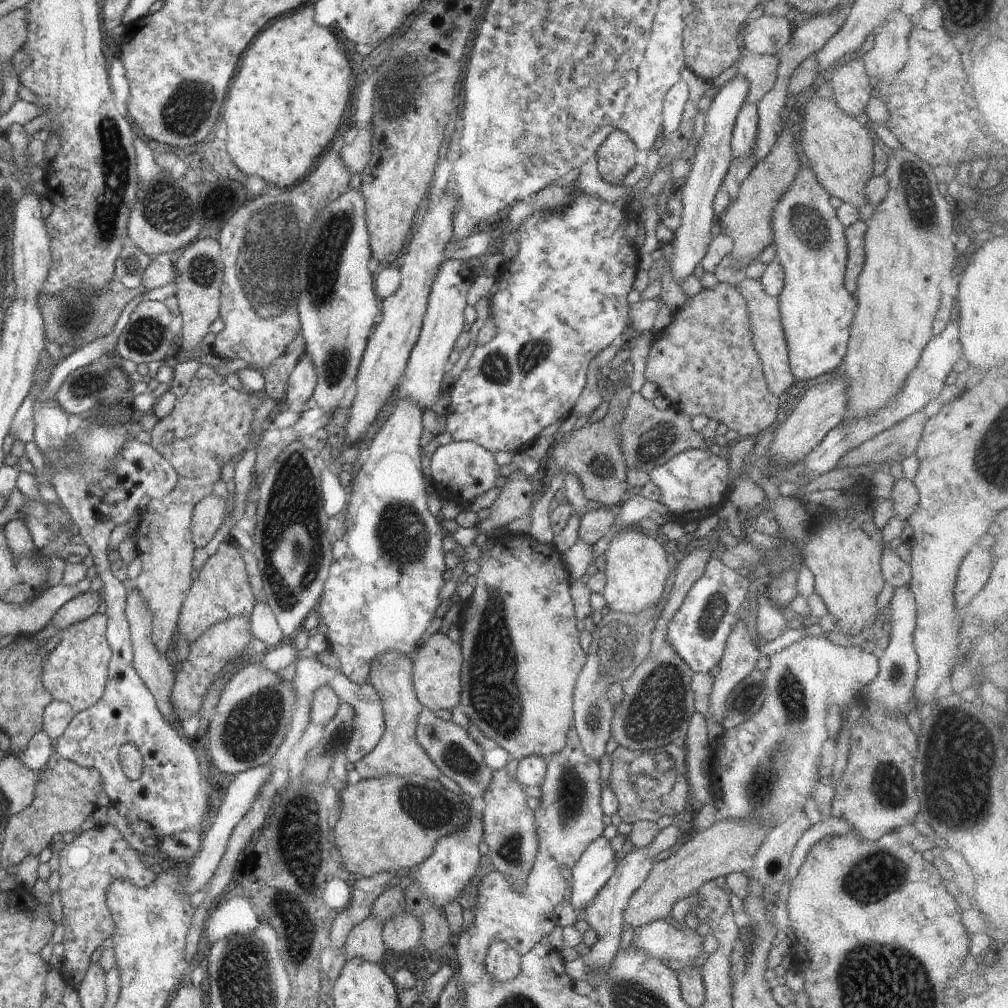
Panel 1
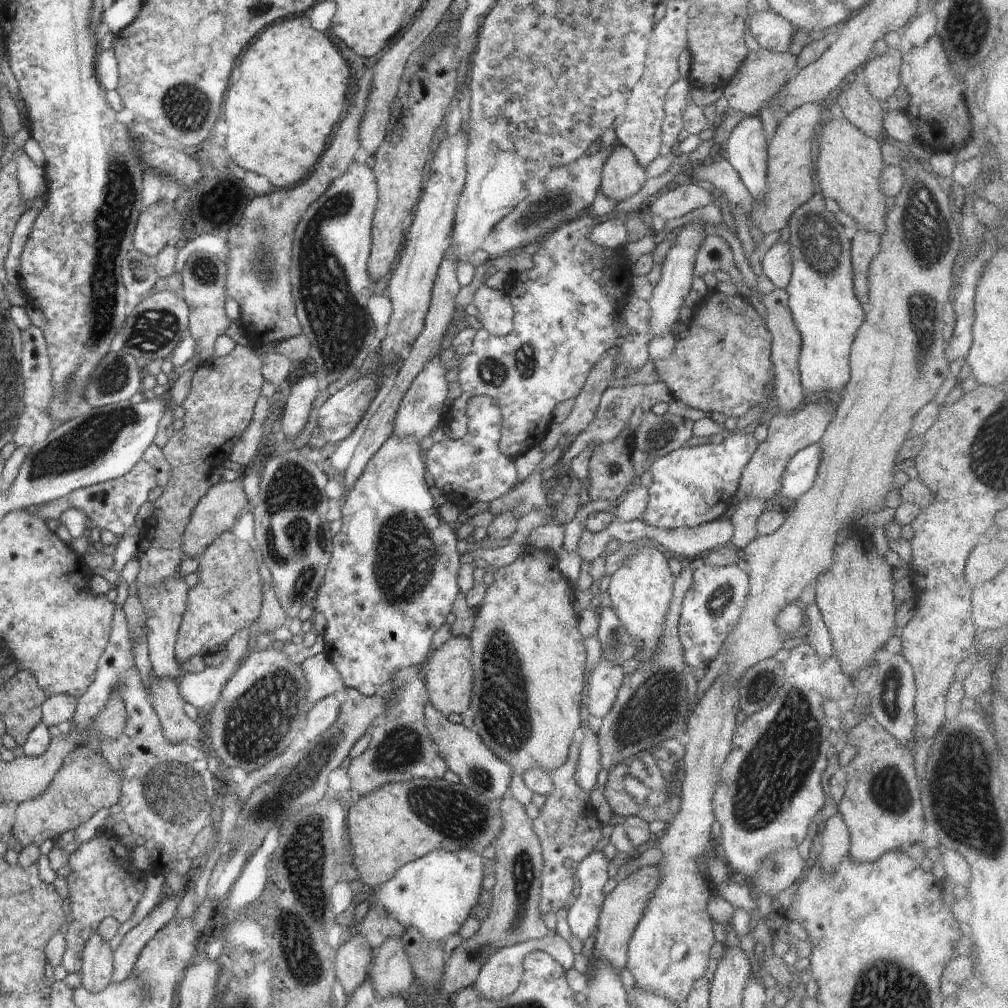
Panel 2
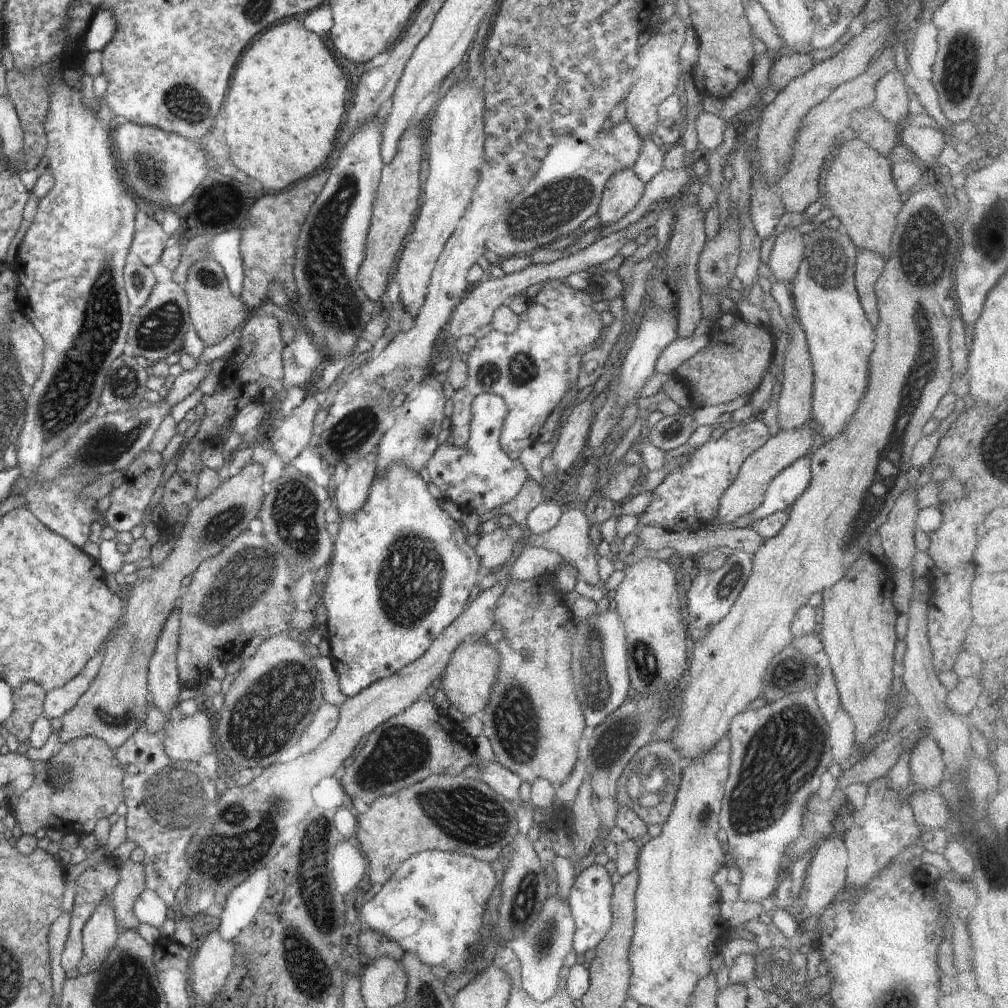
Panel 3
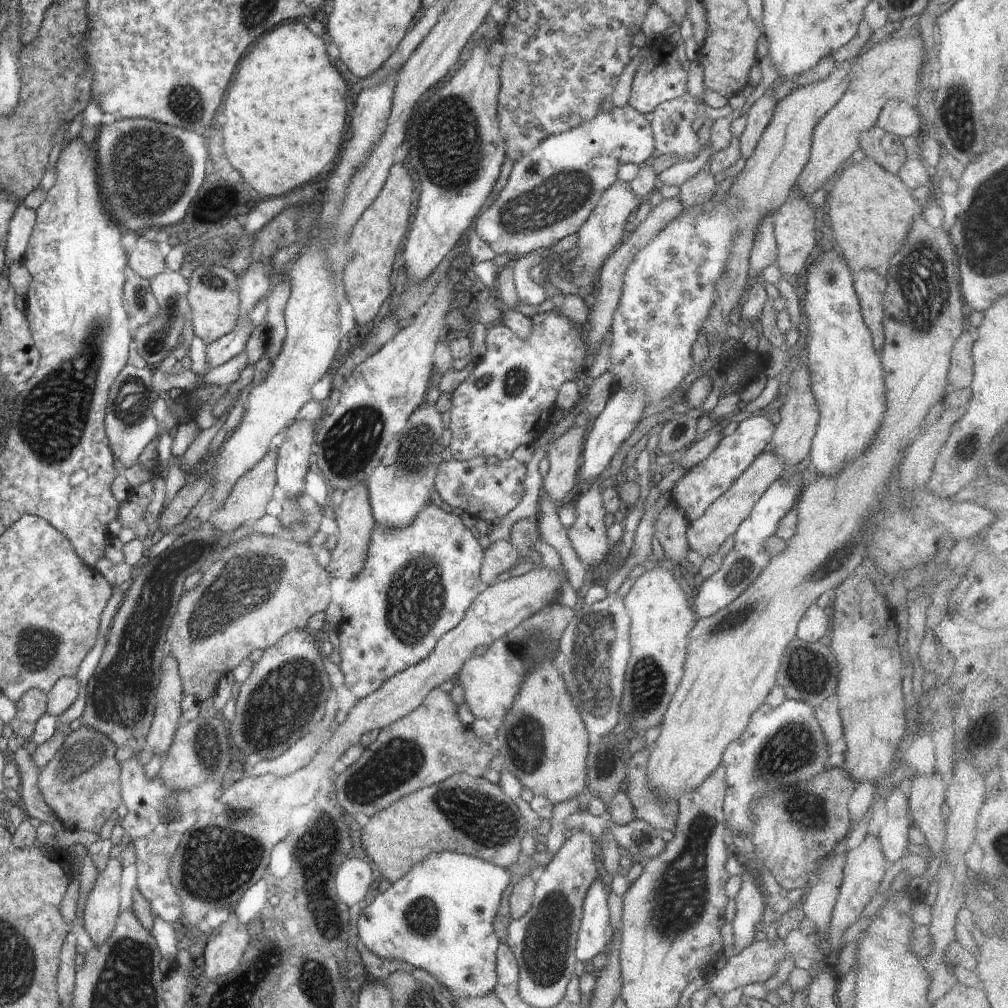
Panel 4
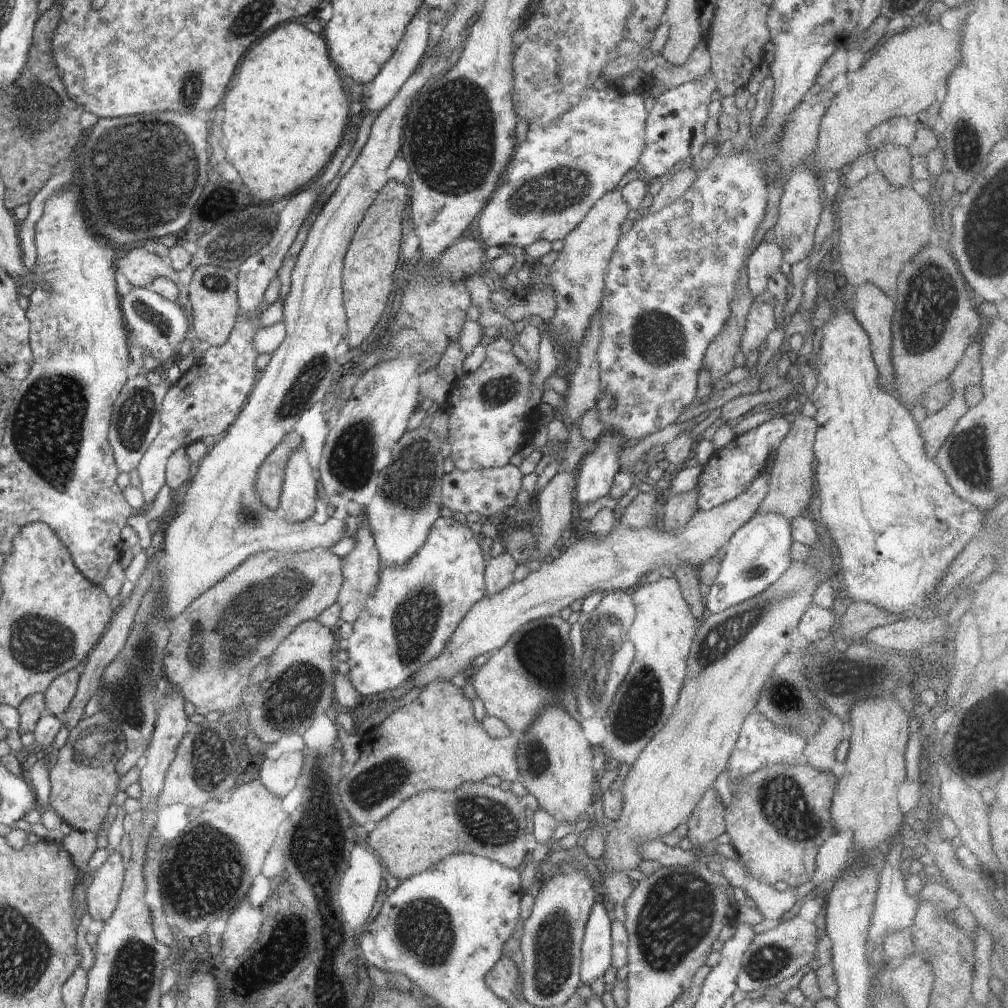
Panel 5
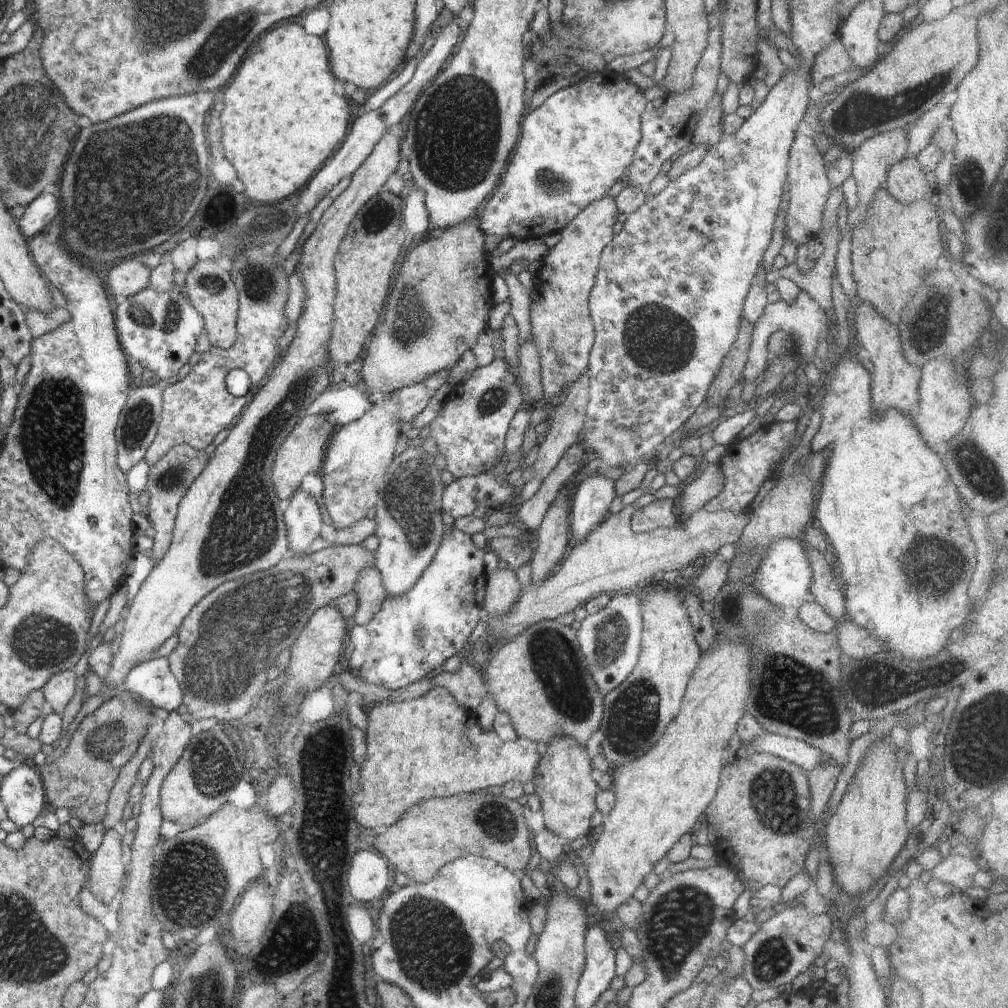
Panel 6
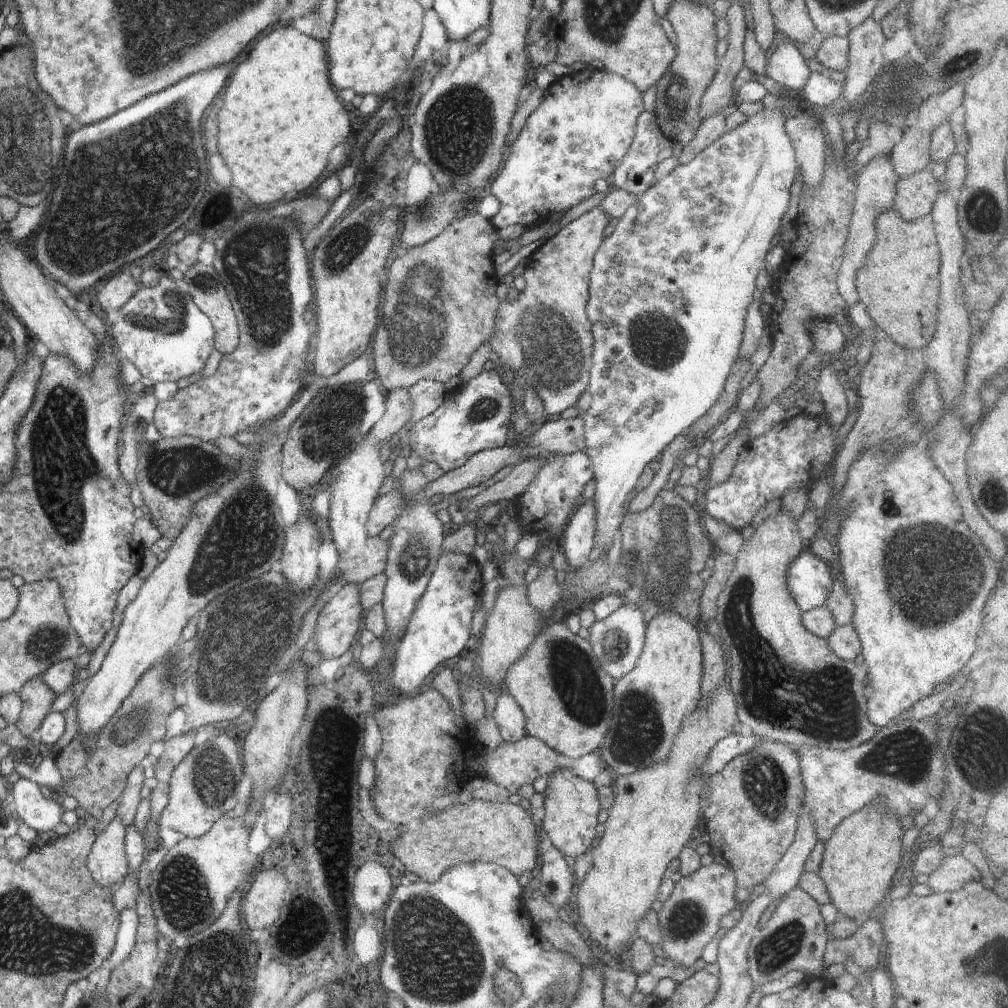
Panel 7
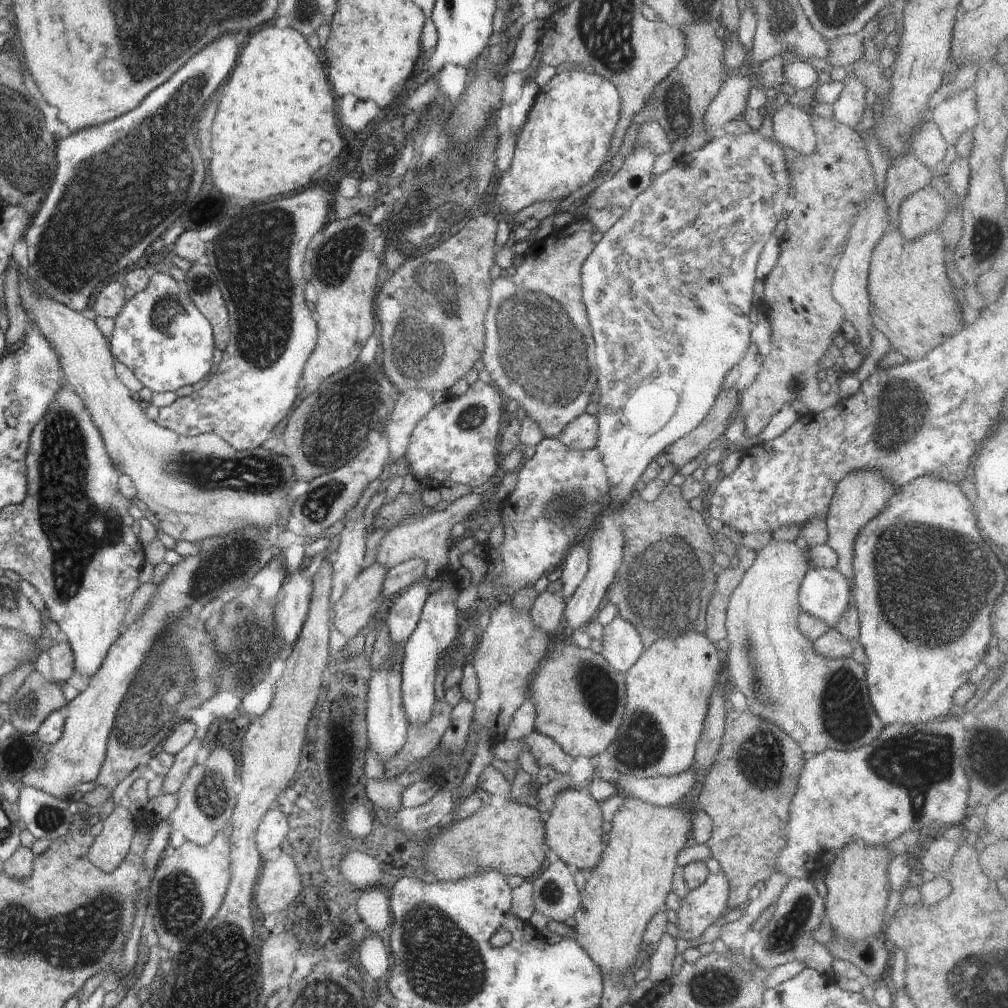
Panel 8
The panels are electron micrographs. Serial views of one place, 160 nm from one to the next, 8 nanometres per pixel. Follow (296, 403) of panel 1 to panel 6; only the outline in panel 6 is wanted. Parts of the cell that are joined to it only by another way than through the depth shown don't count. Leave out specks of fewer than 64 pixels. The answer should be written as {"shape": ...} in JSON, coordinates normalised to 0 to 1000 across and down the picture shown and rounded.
{"shape":[[[294,485],[281,508],[289,552],[300,552],[322,522],[312,493],[301,485]]]}

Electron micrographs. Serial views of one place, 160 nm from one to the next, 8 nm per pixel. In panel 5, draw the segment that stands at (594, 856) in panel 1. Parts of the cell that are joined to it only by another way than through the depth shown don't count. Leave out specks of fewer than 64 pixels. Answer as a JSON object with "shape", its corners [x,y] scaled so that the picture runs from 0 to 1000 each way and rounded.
{"shape":[[[596,891],[587,898],[580,919],[576,937],[576,955],[574,969],[577,975],[585,978],[586,974],[598,970],[606,958],[606,913],[603,904],[597,898]]]}

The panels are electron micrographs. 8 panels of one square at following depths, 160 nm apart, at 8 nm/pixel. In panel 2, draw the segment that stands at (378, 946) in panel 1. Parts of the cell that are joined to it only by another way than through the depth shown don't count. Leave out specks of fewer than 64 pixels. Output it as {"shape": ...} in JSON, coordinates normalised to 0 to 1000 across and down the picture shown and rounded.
{"shape":[[[357,926],[347,928],[334,942],[331,962],[343,988],[364,970],[371,950],[371,943],[369,946],[368,942],[369,940],[363,937],[362,931]]]}

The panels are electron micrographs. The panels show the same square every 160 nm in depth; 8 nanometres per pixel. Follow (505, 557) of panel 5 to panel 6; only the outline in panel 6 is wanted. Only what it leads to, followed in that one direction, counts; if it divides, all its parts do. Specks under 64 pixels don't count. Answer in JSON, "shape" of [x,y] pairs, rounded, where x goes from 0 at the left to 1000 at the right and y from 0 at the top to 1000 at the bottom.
{"shape":[[[497,560],[483,570],[479,605],[488,611],[500,611],[507,606],[519,582],[511,565]]]}

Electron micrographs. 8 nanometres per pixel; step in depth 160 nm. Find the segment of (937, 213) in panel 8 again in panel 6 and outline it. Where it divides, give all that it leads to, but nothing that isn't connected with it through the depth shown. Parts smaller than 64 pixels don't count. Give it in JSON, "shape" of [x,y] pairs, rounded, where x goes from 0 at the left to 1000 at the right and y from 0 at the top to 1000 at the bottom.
{"shape":[[[901,155],[880,167],[877,186],[887,197],[892,198],[895,202],[901,202],[902,200],[917,196],[920,190],[925,189],[926,185],[919,179],[918,173],[913,162],[907,156]]]}

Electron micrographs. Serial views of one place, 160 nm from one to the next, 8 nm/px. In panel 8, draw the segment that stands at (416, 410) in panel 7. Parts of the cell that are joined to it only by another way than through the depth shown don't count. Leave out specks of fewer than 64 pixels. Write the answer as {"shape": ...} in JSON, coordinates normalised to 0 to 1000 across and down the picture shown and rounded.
{"shape":[[[407,385],[396,389],[390,406],[387,408],[389,411],[387,419],[382,427],[386,459],[391,460],[398,453],[403,454],[407,431],[431,403],[429,391],[423,387]]]}

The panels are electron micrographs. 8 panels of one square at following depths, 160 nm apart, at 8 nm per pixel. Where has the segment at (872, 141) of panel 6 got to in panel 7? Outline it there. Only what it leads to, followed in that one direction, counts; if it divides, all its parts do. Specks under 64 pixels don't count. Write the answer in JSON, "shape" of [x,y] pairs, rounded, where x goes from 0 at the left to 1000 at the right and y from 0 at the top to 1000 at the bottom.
{"shape":[[[883,154],[871,155],[871,157],[863,159],[861,164],[853,169],[853,173],[849,177],[849,194],[847,196],[844,220],[829,278],[831,292],[835,294],[835,298],[840,302],[852,300],[849,287],[849,272],[855,266],[861,250],[869,242],[869,216],[871,216],[871,212],[887,206],[888,184],[891,179],[889,171],[887,171],[887,165],[883,161]]]}

